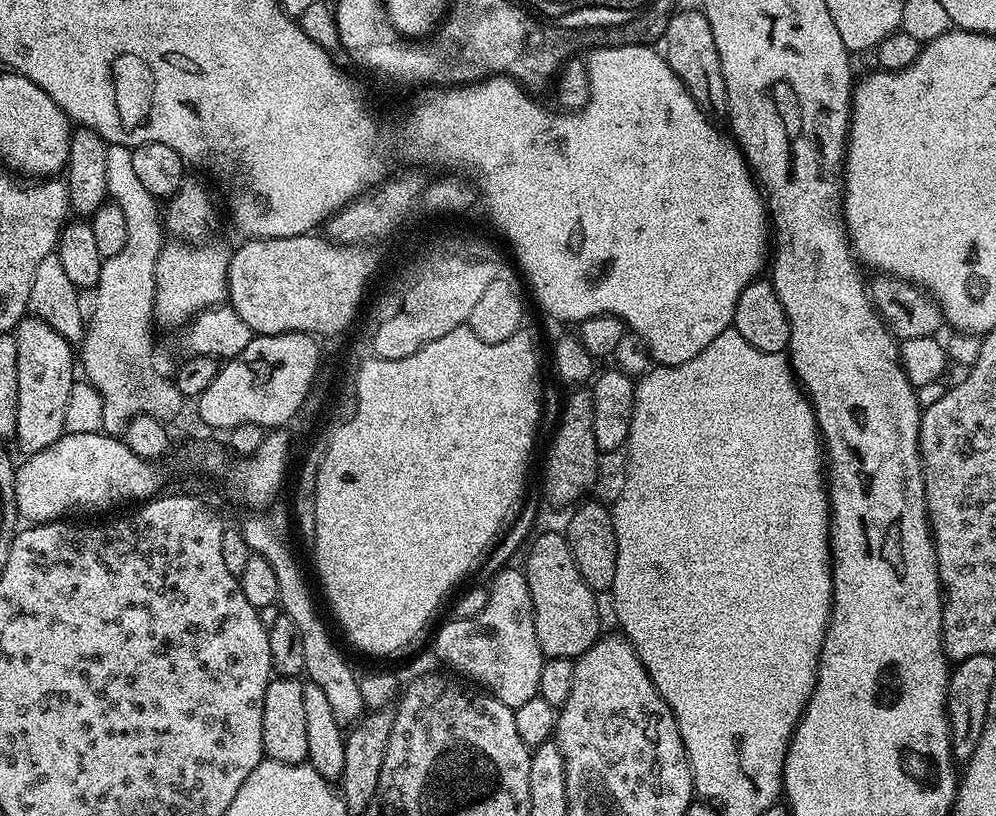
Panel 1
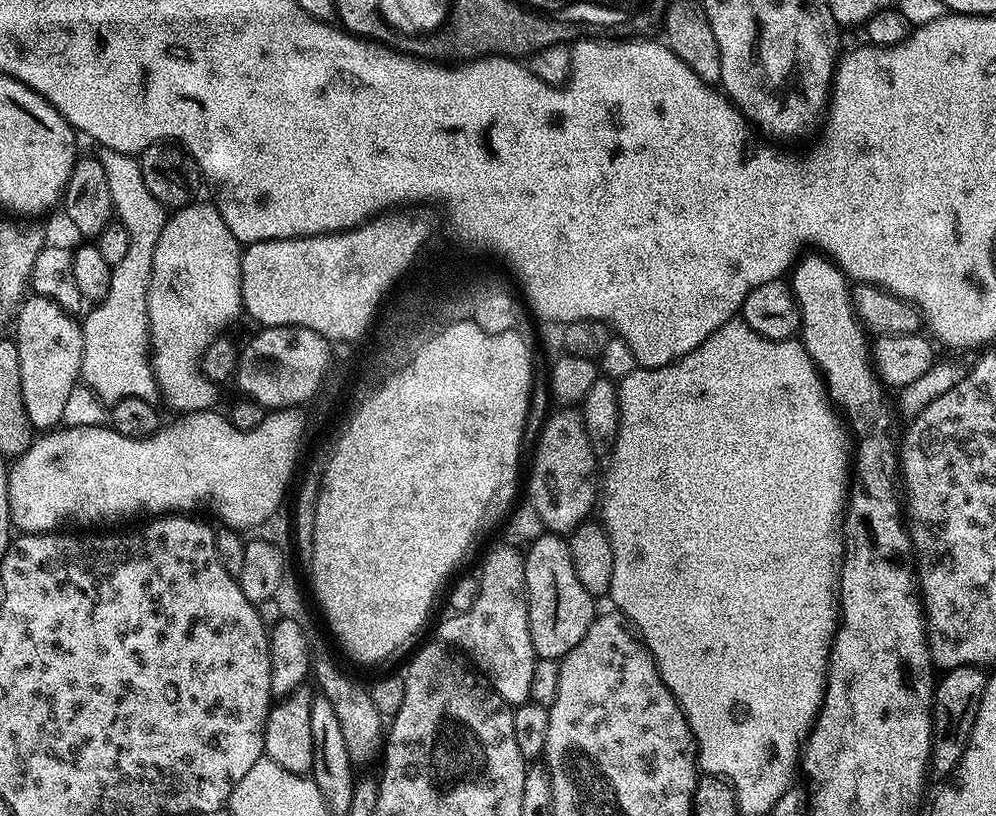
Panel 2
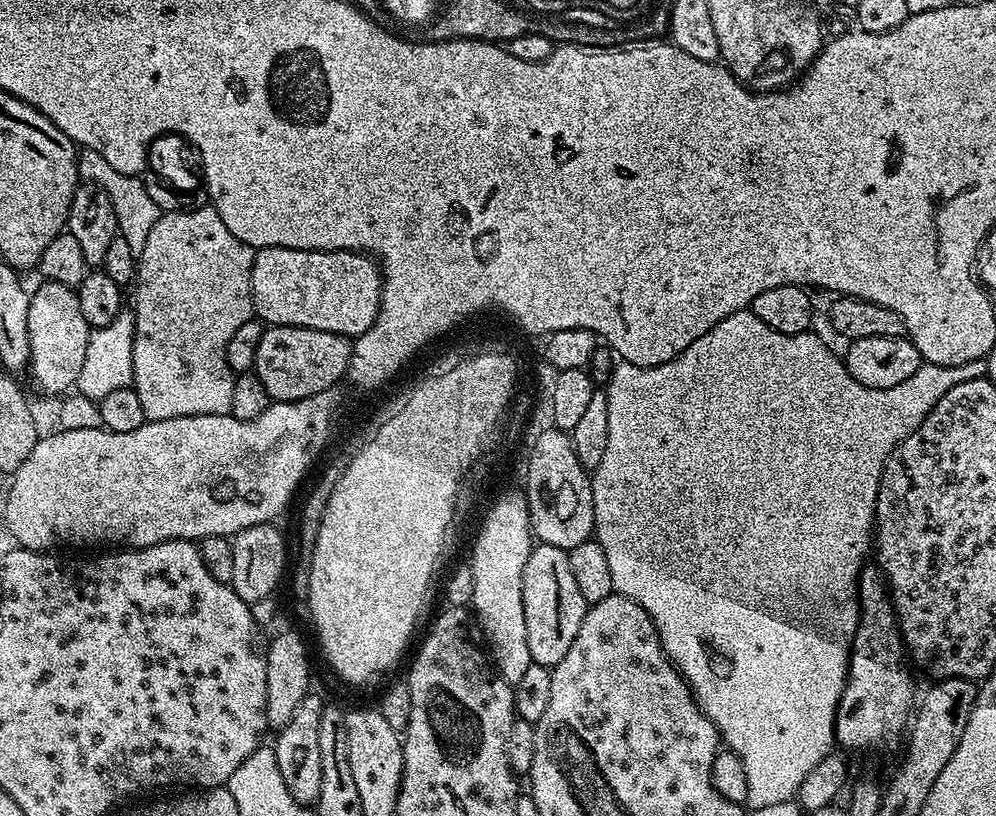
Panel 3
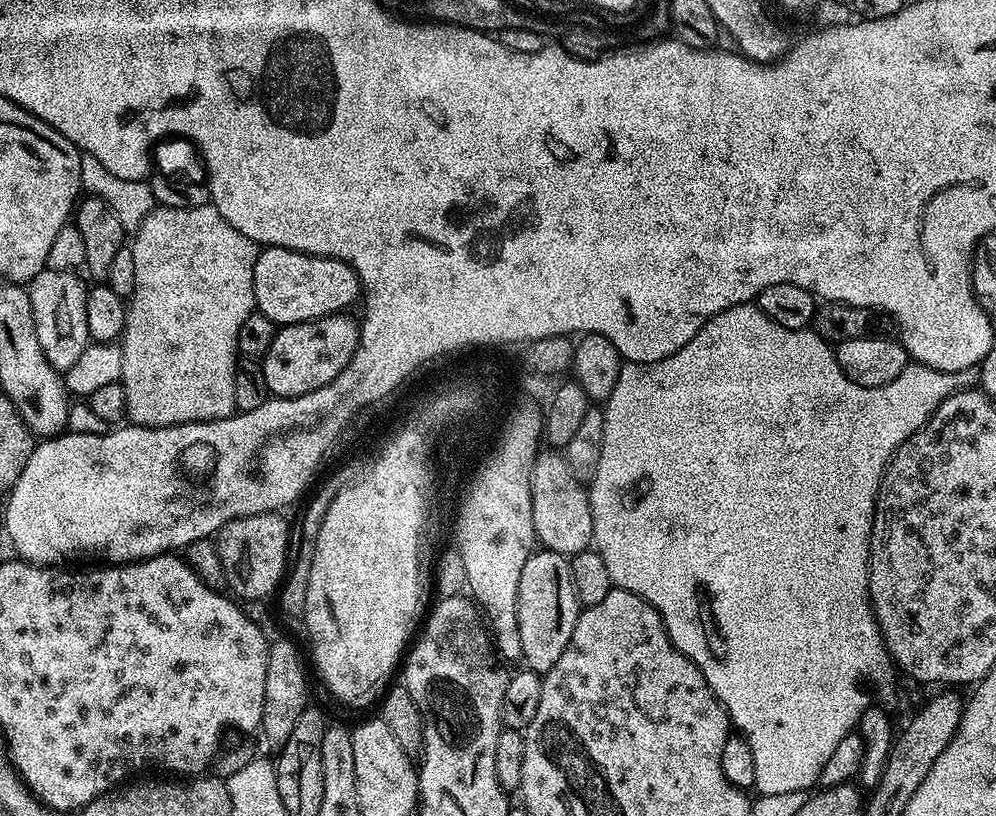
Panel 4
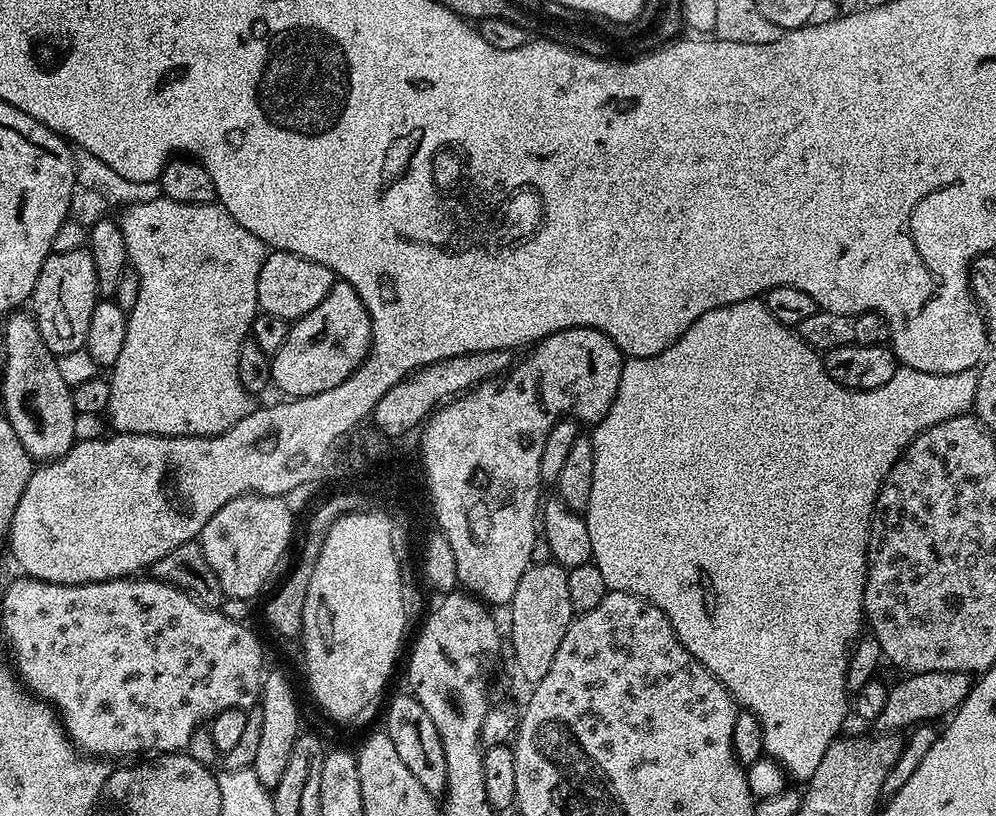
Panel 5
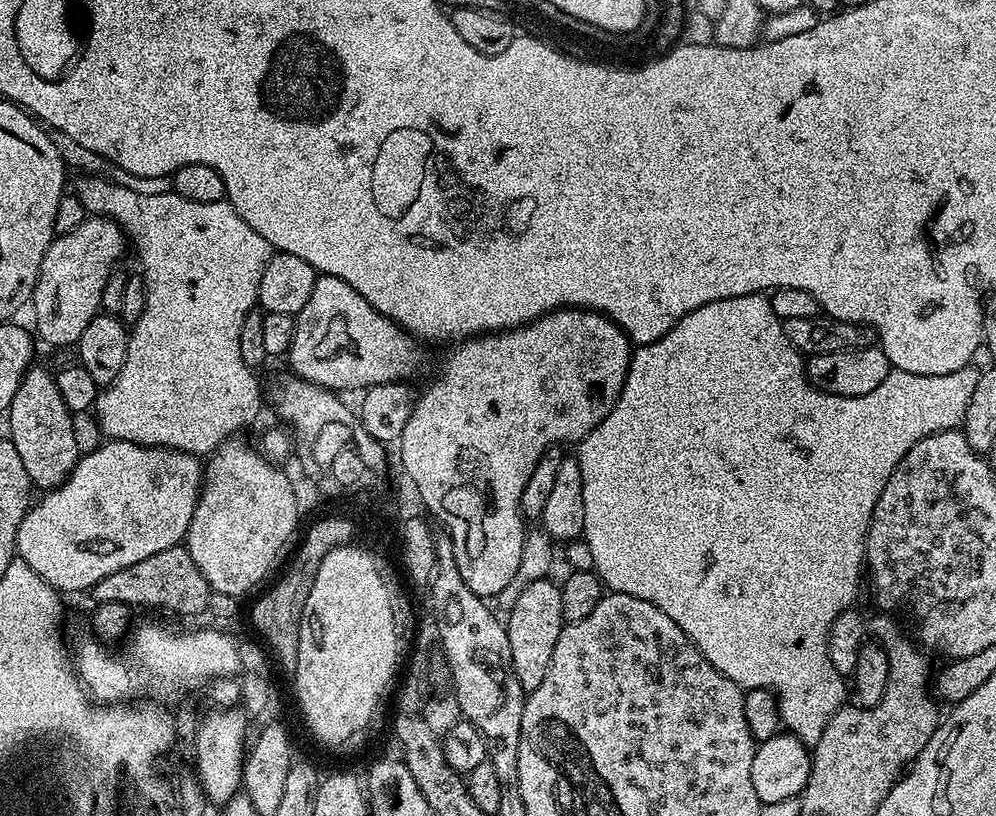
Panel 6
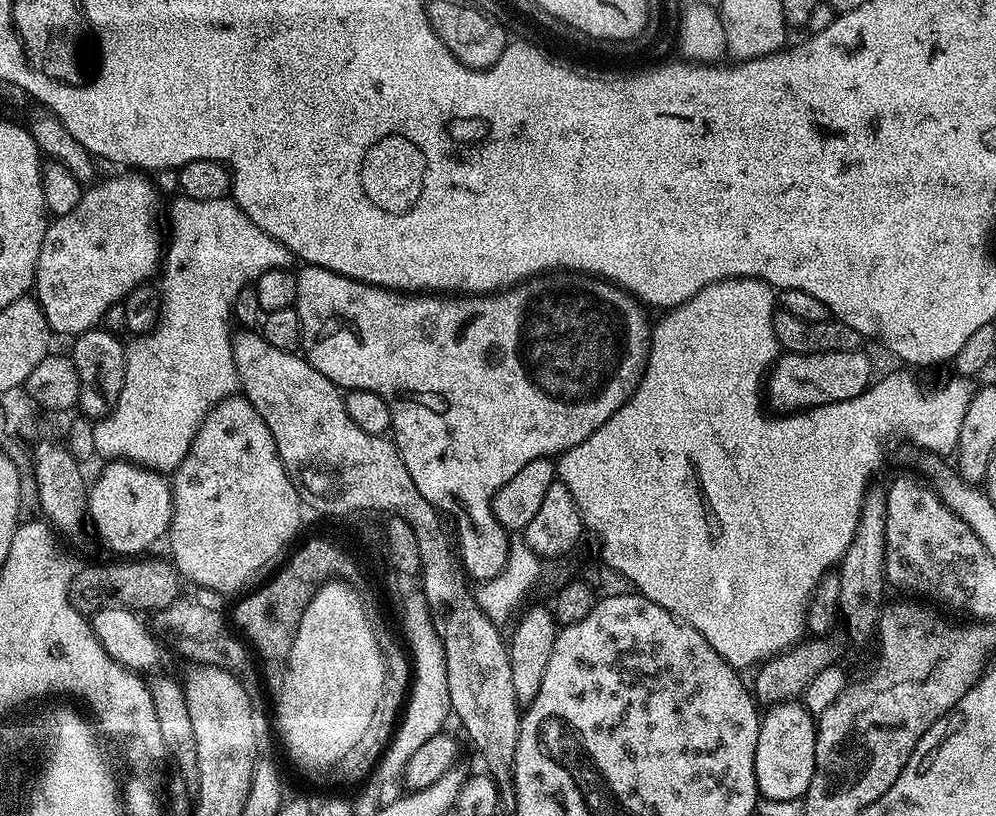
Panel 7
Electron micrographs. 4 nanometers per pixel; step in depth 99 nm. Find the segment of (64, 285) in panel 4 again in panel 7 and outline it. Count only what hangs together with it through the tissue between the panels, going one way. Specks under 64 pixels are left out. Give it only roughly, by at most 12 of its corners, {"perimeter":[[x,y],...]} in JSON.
{"perimeter":[[144,174],[84,188],[42,238],[34,299],[75,338],[162,264]]}

